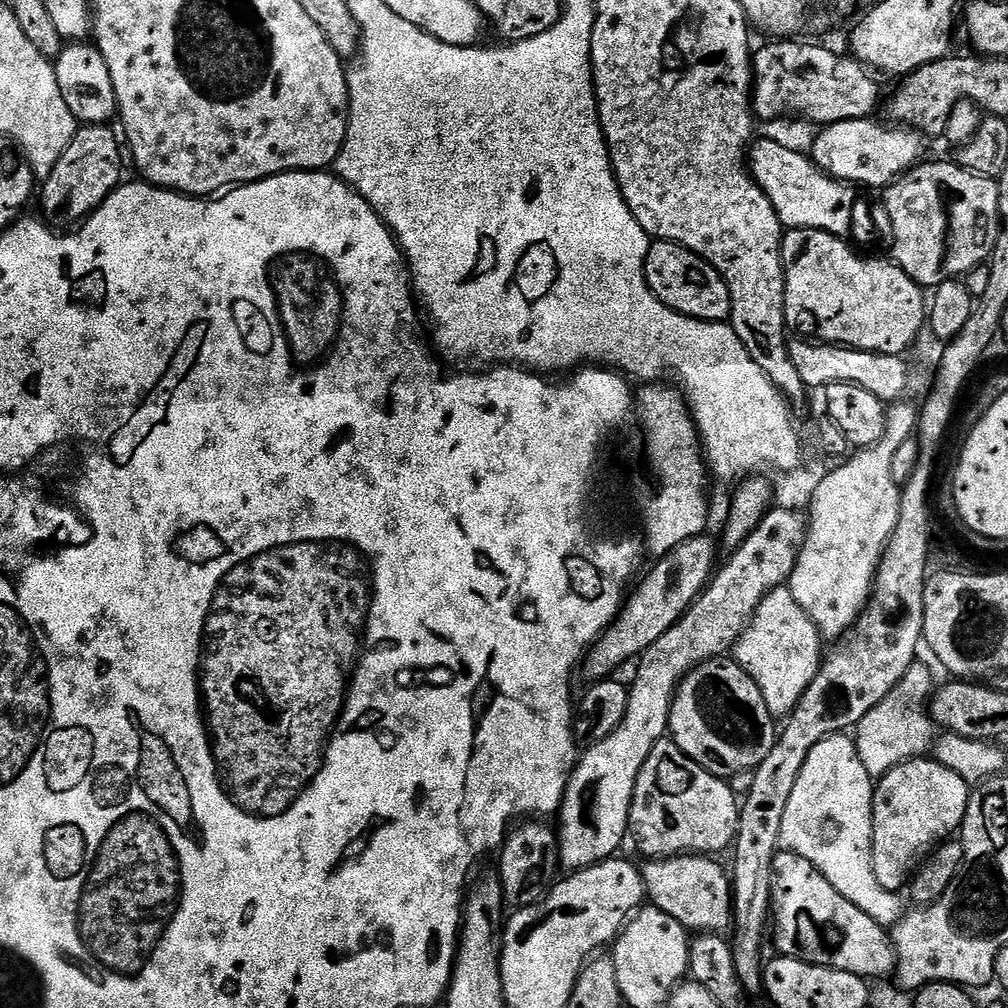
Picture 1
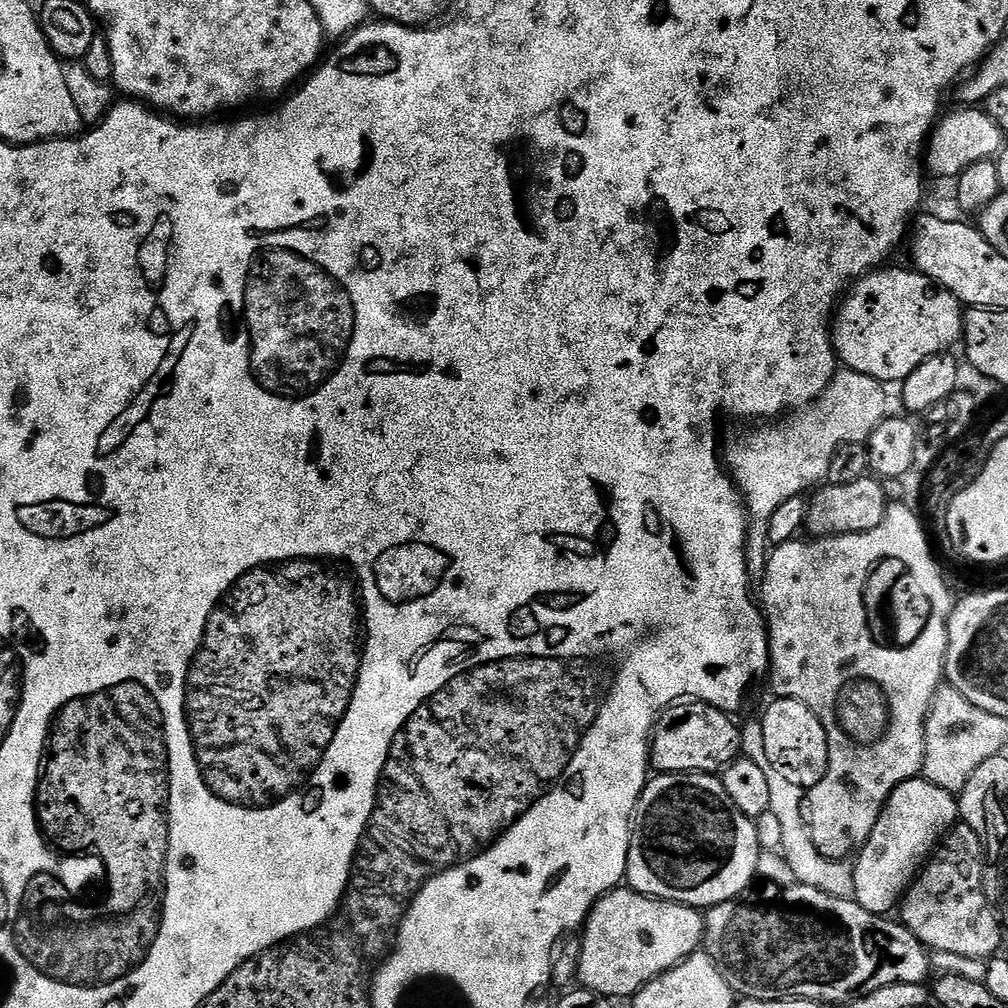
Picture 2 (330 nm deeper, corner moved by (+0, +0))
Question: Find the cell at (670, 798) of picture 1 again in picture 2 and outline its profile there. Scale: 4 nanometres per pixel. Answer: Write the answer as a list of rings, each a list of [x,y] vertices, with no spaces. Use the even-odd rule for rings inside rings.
[[[666,772],[656,774],[645,784],[632,815],[632,837],[630,838],[630,850],[628,851],[626,884],[632,891],[641,892],[643,896],[653,896],[656,900],[673,900],[675,904],[686,904],[689,908],[707,910],[714,907],[715,904],[737,899],[753,887],[754,881],[757,879],[756,867],[758,866],[761,851],[755,819],[751,816],[743,816],[737,810],[734,802],[726,794],[723,779],[719,775],[711,772]]]

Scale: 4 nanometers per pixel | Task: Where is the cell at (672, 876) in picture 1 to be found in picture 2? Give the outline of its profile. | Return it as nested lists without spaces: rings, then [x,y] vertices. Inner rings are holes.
[[[767,882],[757,883],[748,889],[743,896],[735,900],[727,900],[721,904],[707,909],[704,916],[704,939],[702,941],[703,951],[708,953],[714,966],[726,978],[726,982],[732,988],[737,997],[745,1000],[814,1000],[817,1005],[840,1004],[852,999],[853,996],[863,993],[865,990],[890,986],[891,984],[924,984],[928,976],[928,956],[929,949],[925,948],[924,943],[909,928],[897,922],[887,915],[875,916],[873,912],[867,912],[863,906],[856,903],[855,899],[847,896],[832,896],[829,892],[818,890],[814,886],[806,886],[799,882],[795,884],[770,884]]]

